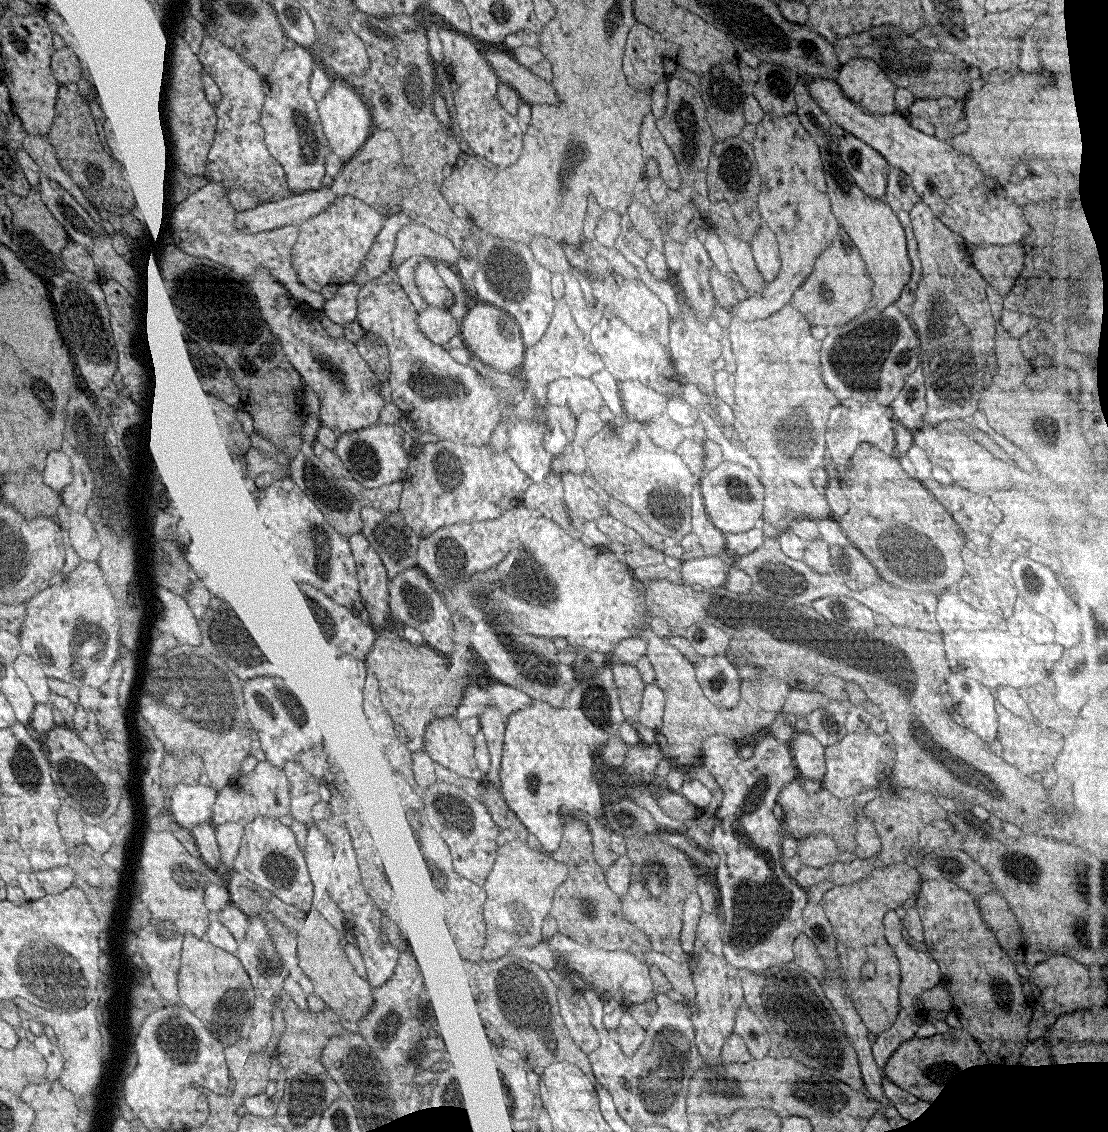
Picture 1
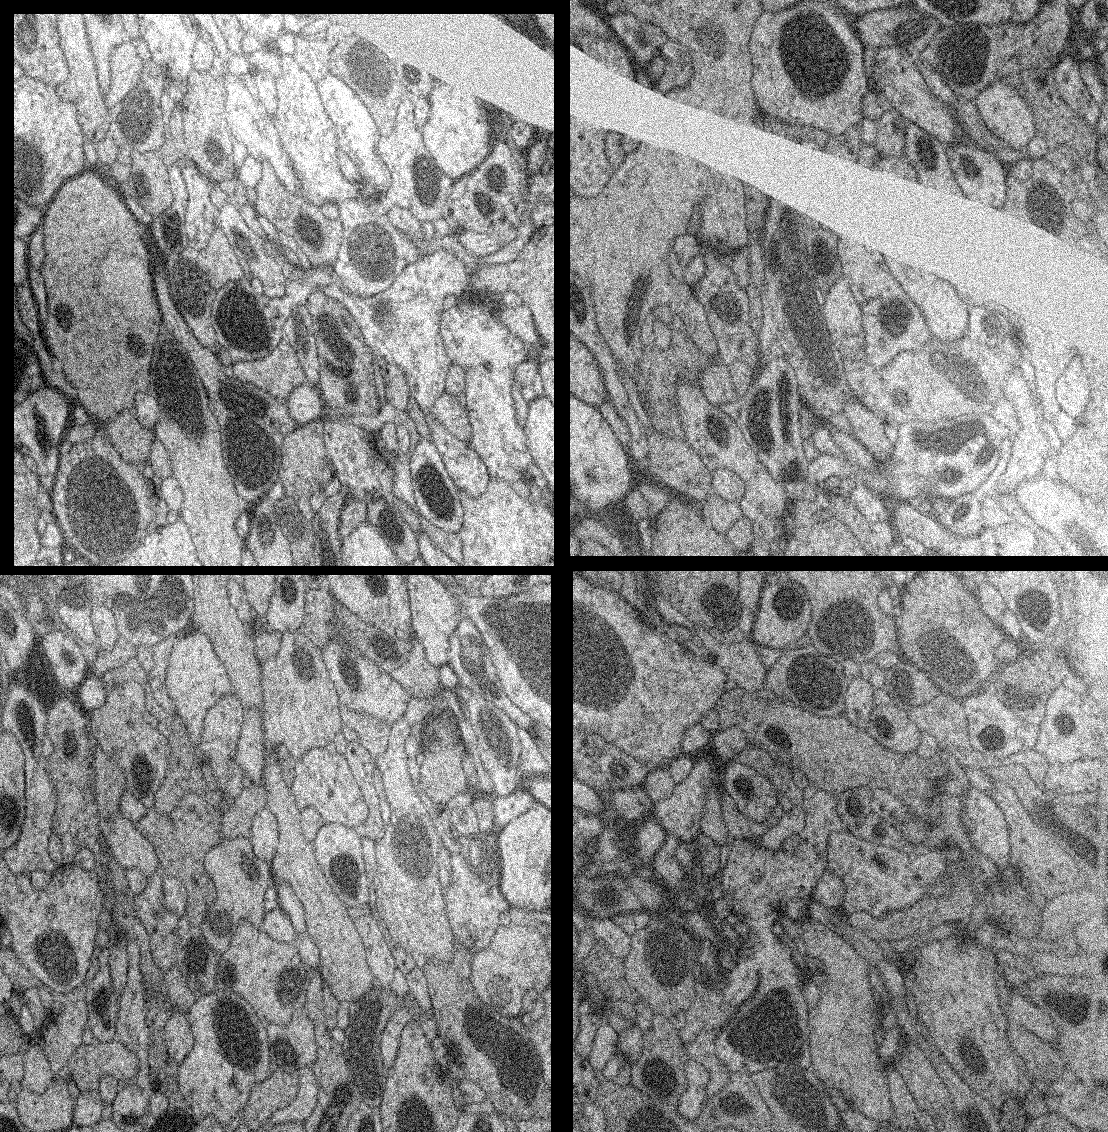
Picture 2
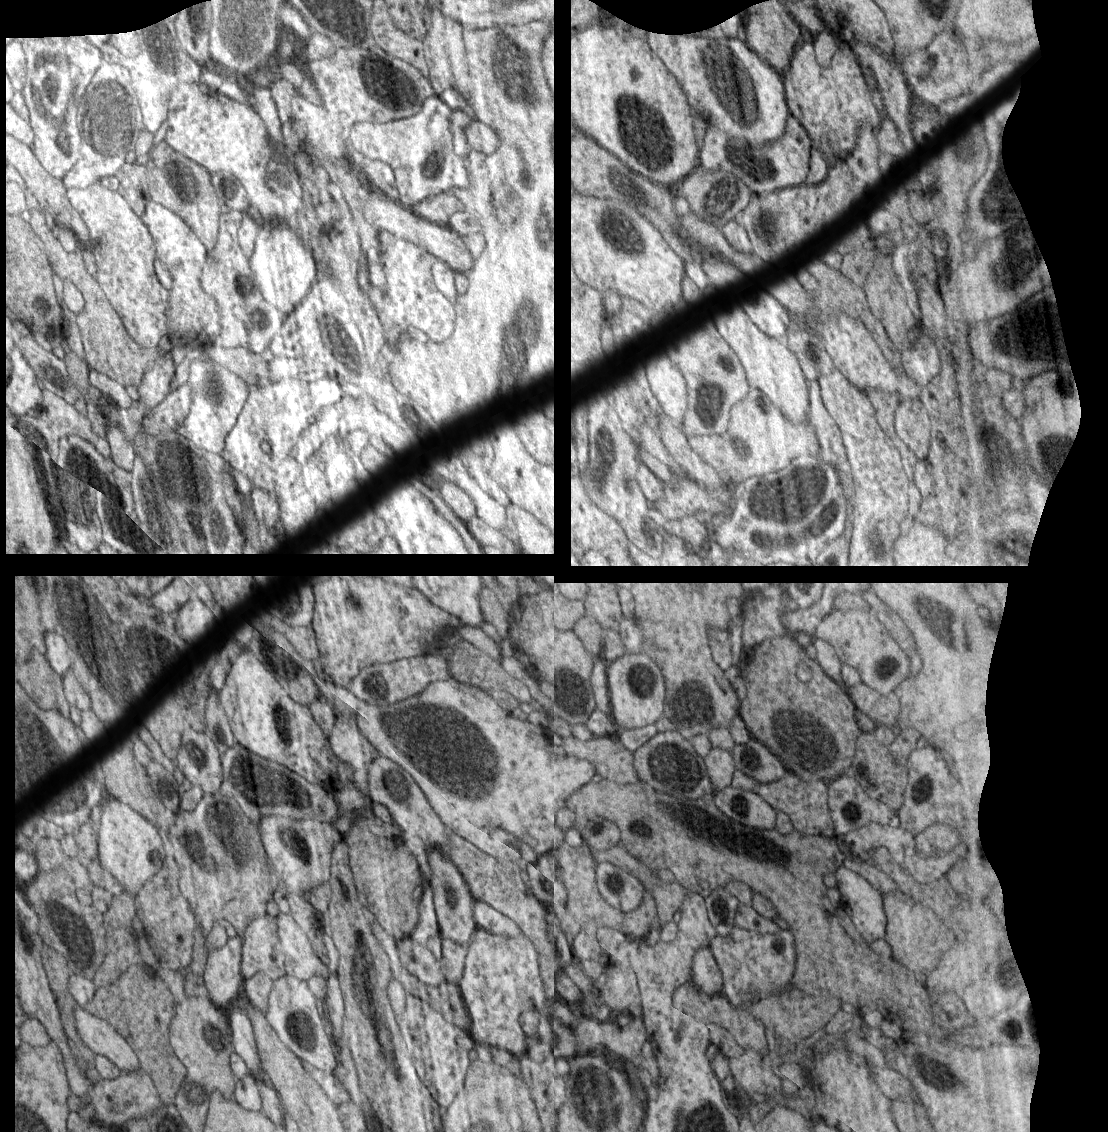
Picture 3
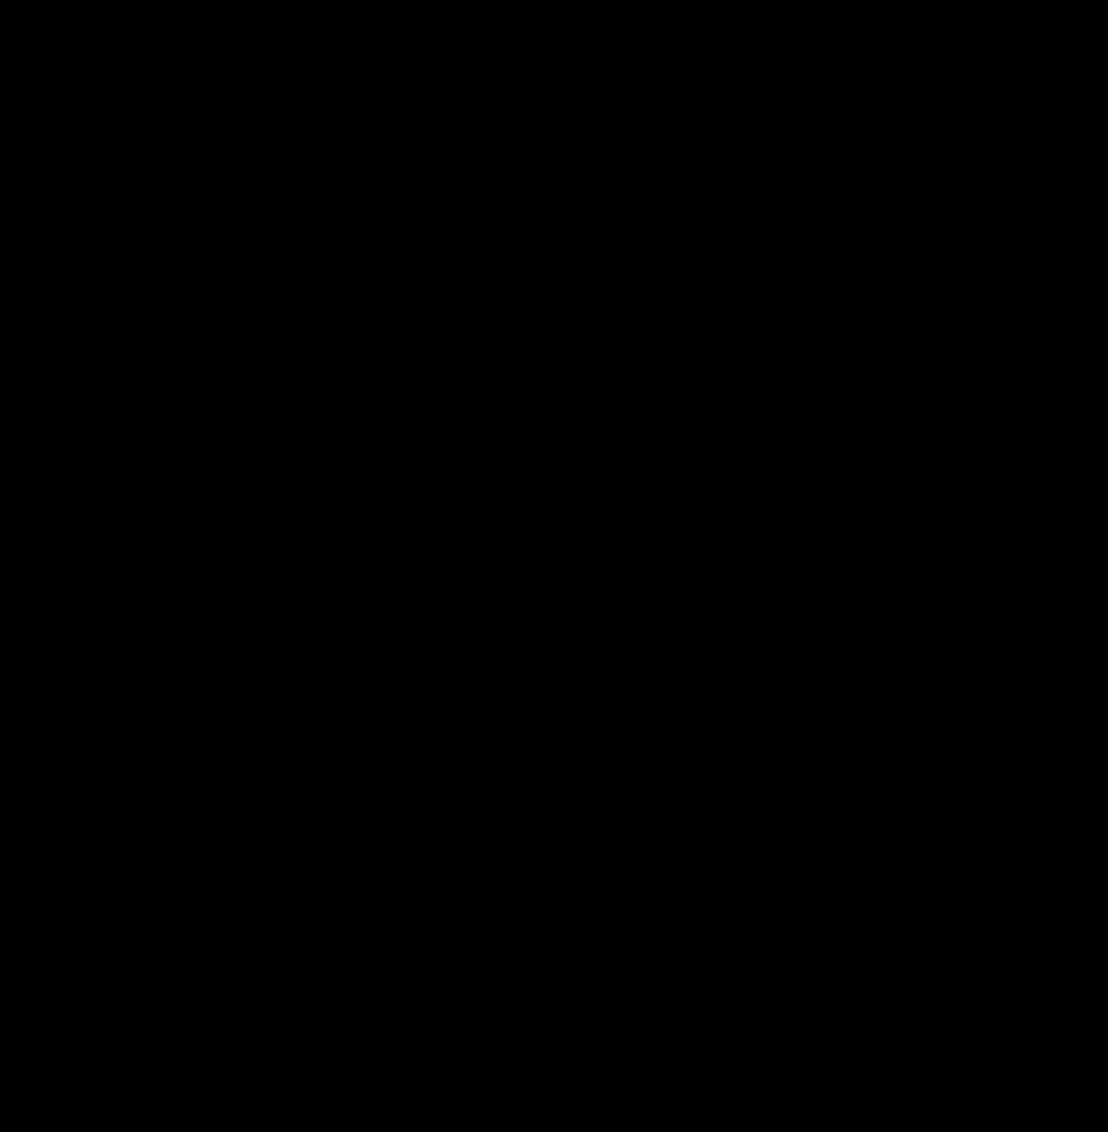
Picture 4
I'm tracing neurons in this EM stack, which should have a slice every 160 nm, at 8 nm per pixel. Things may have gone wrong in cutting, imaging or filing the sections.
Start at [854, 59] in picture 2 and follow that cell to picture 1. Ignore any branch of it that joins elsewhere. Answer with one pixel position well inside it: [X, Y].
[651, 61]

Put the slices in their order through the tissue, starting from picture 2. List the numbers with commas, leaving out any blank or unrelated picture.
2, 3, 1

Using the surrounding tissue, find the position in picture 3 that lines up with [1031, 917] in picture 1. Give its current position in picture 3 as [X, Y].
[926, 1111]

